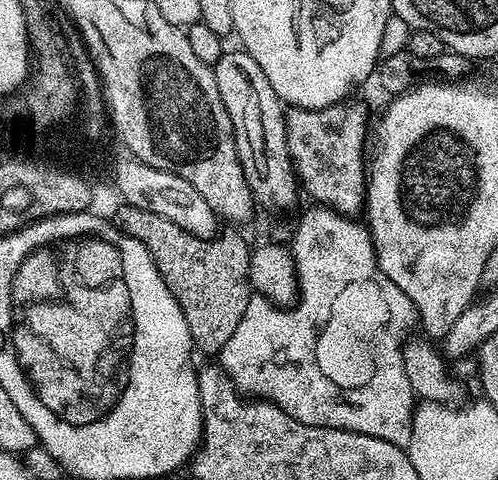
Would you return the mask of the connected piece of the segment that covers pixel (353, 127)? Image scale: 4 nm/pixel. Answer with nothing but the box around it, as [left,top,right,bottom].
[283,100,368,216]

